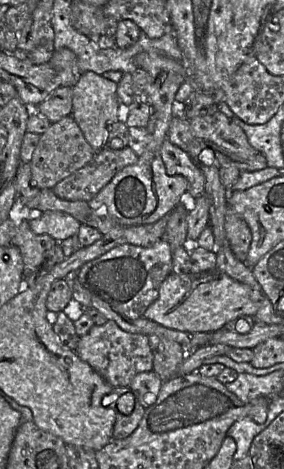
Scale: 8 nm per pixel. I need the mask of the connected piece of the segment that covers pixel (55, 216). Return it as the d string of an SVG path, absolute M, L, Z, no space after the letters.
M21 206L17 210L20 210L20 214L24 219L30 218L29 226L35 234L48 234L57 242L77 236L81 225L73 216L60 211L28 213L28 208L25 206Z

